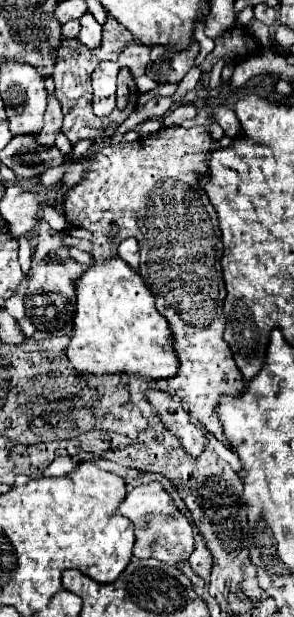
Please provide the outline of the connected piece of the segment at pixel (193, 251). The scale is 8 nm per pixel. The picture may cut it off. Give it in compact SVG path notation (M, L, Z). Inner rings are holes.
M202 125L202 127L192 127L190 129L185 129L182 126L171 126L157 133L160 133L161 137L158 137L156 145L144 143L144 140L149 137L147 136L138 139L138 141L132 141L132 143L124 141L124 143L120 143L120 145L106 145L106 147L96 149L96 151L92 153L92 157L90 157L90 165L88 165L88 169L84 171L82 181L80 181L74 189L70 189L70 191L66 193L66 197L64 197L64 217L66 217L66 221L68 221L72 227L80 227L80 229L92 231L92 235L94 235L94 237L92 237L92 249L94 249L94 251L92 251L92 257L94 257L96 263L102 263L102 261L112 259L112 257L116 255L116 247L118 247L124 239L128 239L128 237L136 237L136 239L138 239L138 243L140 243L140 269L138 269L138 273L142 275L142 279L144 279L144 283L148 285L148 289L154 293L154 297L156 297L156 309L158 309L158 311L166 317L166 321L170 323L170 329L172 329L172 333L174 333L174 349L176 349L176 355L178 355L178 359L180 359L178 375L176 375L174 379L170 379L168 385L174 389L176 397L186 405L186 409L188 409L210 433L214 433L214 437L216 437L220 443L224 443L228 449L232 449L230 443L228 443L228 439L224 437L224 429L222 429L222 423L220 423L220 419L218 419L218 415L216 415L216 407L218 407L222 395L238 397L238 395L244 393L244 377L242 377L242 373L238 371L238 367L236 367L236 363L234 363L234 359L232 359L232 353L230 353L226 341L222 339L222 333L224 333L224 327L226 327L226 317L224 317L224 311L222 311L224 297L226 297L226 289L224 289L224 283L222 283L220 257L222 257L224 249L222 249L222 239L220 239L220 229L218 229L216 211L214 211L212 203L208 201L208 197L206 197L206 193L204 193L204 189L202 189L202 183L200 183L200 179L206 177L208 167L210 167L208 163L210 163L210 151L212 151L212 137L210 137L210 131L208 131L206 125ZM112 223L118 225L118 237L116 237L116 241L110 239L110 225L112 225Z

